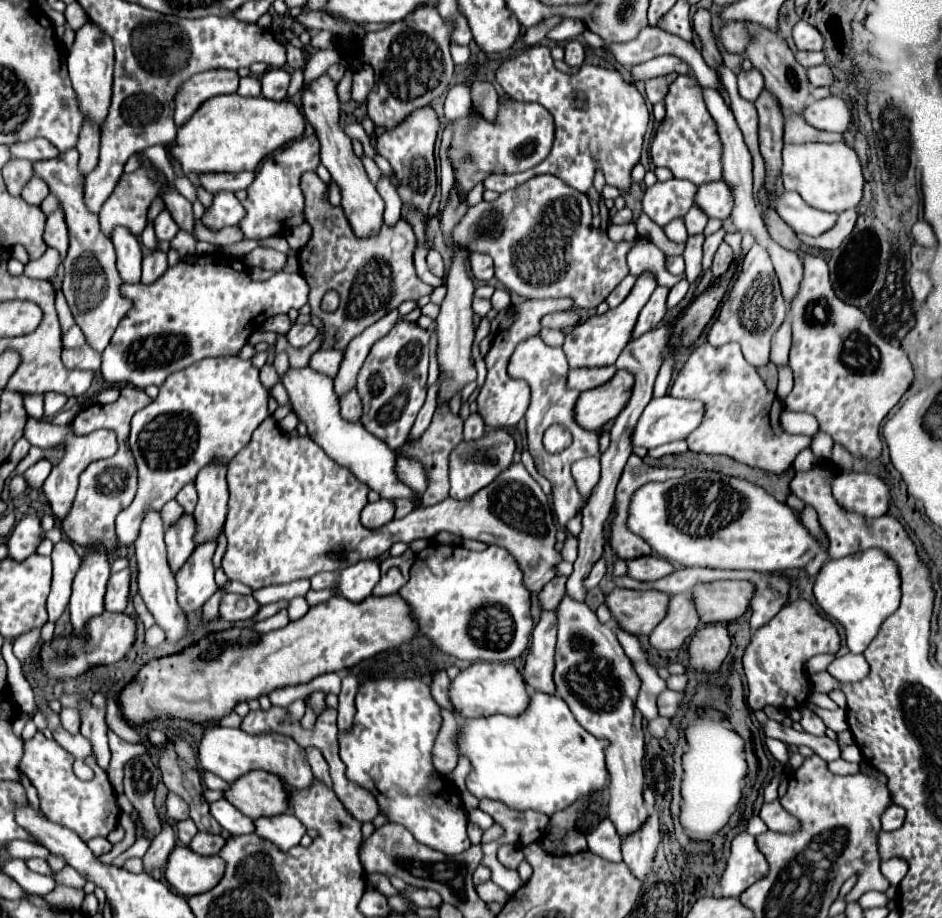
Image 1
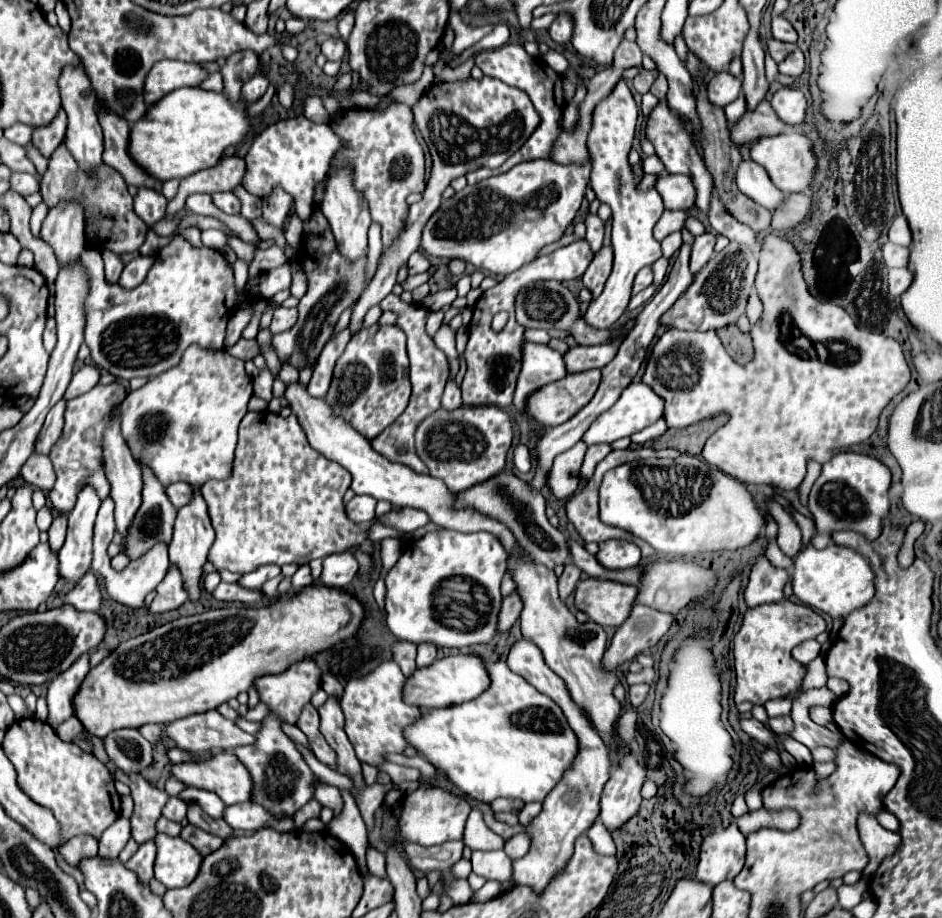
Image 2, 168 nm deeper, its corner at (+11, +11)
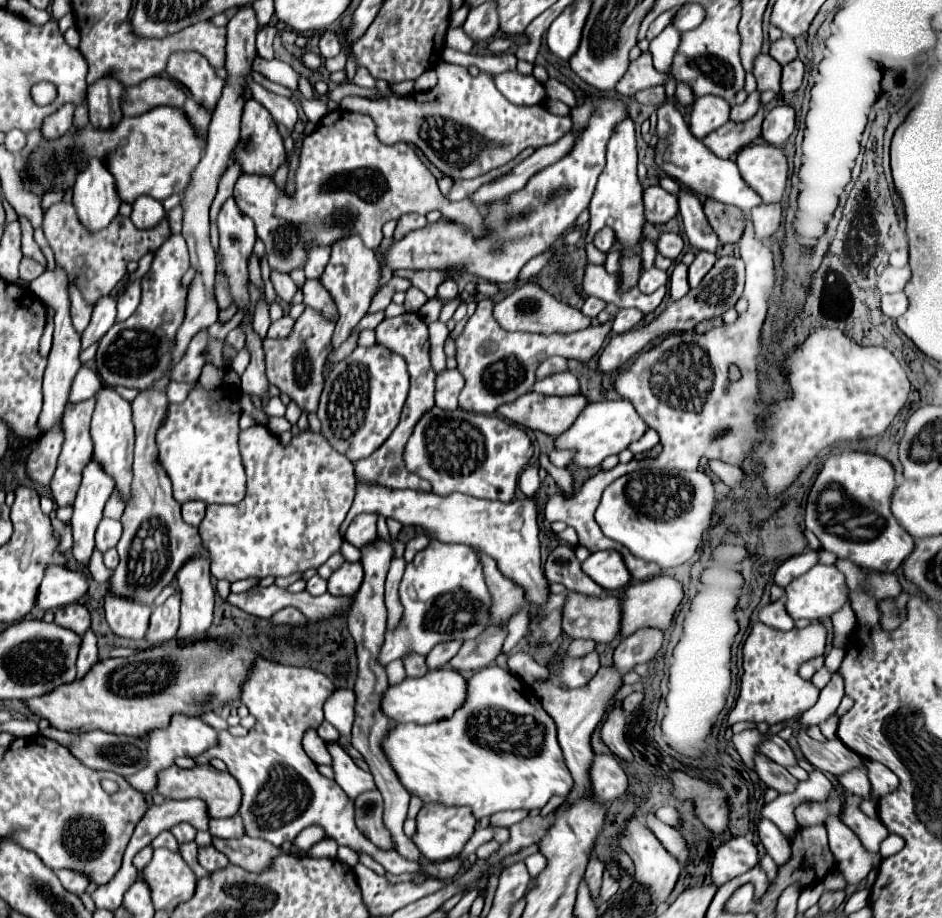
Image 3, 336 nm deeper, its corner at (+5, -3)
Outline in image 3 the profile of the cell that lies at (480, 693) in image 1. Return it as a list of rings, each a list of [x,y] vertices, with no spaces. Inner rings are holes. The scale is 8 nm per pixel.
[[[437,669],[427,671],[417,679],[403,679],[403,683],[389,687],[383,695],[381,707],[385,715],[397,723],[435,723],[441,719],[449,719],[457,709],[463,707],[467,699],[467,679],[455,669]]]

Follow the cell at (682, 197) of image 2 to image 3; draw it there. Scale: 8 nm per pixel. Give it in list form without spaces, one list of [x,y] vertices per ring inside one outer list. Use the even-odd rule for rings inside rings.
[[[659,185],[645,189],[645,215],[649,223],[667,223],[679,213],[679,201]]]

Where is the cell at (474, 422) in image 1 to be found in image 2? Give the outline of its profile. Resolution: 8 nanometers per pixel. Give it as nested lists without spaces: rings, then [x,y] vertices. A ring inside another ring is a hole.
[[[449,379],[445,385],[445,391],[443,391],[443,397],[441,397],[441,407],[443,409],[459,409],[461,405],[463,405],[461,389],[455,383],[455,379]]]

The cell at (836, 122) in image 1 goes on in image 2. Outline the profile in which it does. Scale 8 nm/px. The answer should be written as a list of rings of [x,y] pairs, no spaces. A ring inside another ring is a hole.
[[[781,87],[771,99],[771,107],[775,109],[777,117],[787,125],[797,125],[805,121],[807,101],[799,89]]]

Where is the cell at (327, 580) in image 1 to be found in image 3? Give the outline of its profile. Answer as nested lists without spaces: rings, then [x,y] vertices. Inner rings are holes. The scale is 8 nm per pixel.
[[[313,575],[309,581],[307,581],[307,587],[305,587],[305,591],[309,591],[311,595],[321,595],[321,593],[325,593],[325,579],[321,579],[319,575]]]

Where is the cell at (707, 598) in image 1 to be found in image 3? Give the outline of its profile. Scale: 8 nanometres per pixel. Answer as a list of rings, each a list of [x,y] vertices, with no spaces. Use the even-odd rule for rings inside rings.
[[[657,575],[653,579],[629,585],[627,593],[625,593],[625,599],[623,599],[621,637],[627,637],[641,627],[657,627],[657,629],[667,631],[671,621],[673,621],[675,611],[681,605],[681,601],[683,601],[683,585],[669,575]]]

